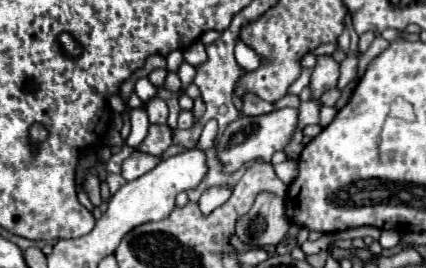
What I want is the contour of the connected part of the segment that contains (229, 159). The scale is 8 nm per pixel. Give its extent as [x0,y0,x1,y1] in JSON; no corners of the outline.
[216,108,296,172]

